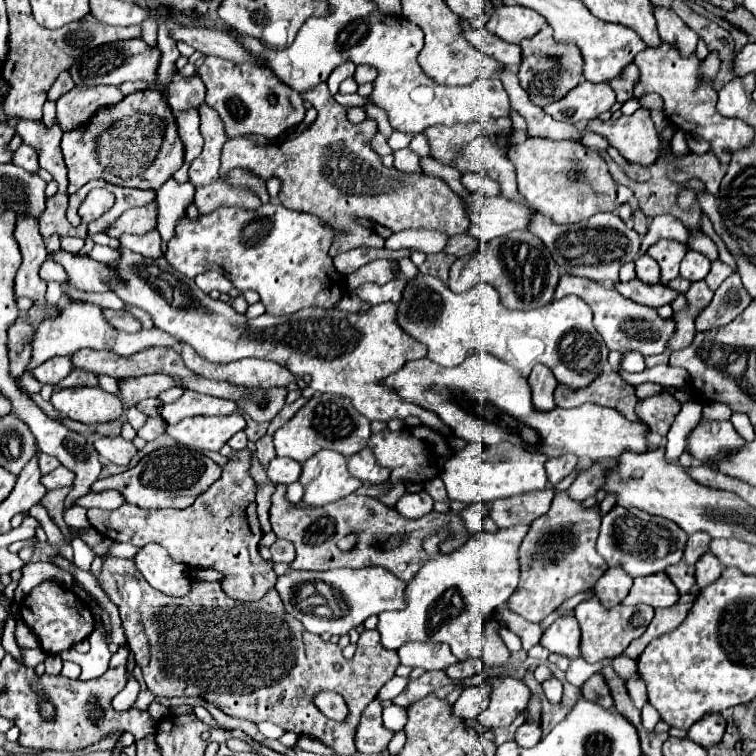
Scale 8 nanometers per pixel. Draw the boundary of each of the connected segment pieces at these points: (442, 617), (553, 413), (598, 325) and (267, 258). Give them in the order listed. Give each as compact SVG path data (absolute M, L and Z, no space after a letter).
M529 525L499 529L497 533L479 531L467 545L451 553L441 553L437 547L447 533L429 537L423 543L429 561L405 587L407 607L399 611L383 611L383 615L379 615L377 631L381 633L381 643L387 649L399 649L407 641L447 643L459 661L480 658L480 635L485 623L493 619L497 605L507 601L519 583L517 549L527 529Z
M487 353L469 355L457 367L441 367L427 357L417 359L385 377L383 383L393 387L405 401L437 413L453 433L465 441L477 441L483 445L509 441L511 445L525 447L525 451L545 453L547 457L573 453L586 466L599 459L611 459L619 455L619 451L643 453L649 447L647 427L639 421L633 423L625 419L611 407L585 403L573 409L535 409L527 379L501 359Z
M563 275L559 279L557 291L555 291L555 299L561 299L565 295L577 295L581 297L595 315L595 329L599 331L601 337L605 337L605 345L609 349L615 349L619 353L623 351L639 351L643 355L659 355L665 351L665 347L669 345L671 337L675 335L677 323L673 317L663 319L657 315L657 309L647 307L647 305L639 305L631 299L623 299L623 295L619 295L619 291L615 291L613 287L605 287L597 281L585 279L585 277L571 277L571 275Z
M281 203L261 205L259 211L243 211L243 209L217 209L211 215L201 215L197 221L189 221L183 217L175 229L175 235L169 241L169 249L165 253L167 261L183 275L195 277L209 269L209 265L219 265L229 273L227 277L239 291L253 289L261 295L261 303L265 305L269 315L291 315L307 307L333 307L345 295L343 275L339 275L329 257L331 245L331 229L323 229L321 221L315 215L299 213L283 207Z

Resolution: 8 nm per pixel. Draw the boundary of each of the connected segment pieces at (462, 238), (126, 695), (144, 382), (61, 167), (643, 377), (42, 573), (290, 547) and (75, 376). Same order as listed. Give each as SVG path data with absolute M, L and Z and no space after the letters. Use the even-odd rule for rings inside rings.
M465 231L465 233L457 235L457 237L451 237L449 243L447 243L447 247L445 247L445 251L451 253L451 255L455 255L455 257L467 257L467 255L479 251L479 247L483 247L479 243L479 239L467 235L467 231Z
M131 675L129 681L127 681L127 685L125 685L125 689L113 699L113 709L117 709L117 711L131 709L133 703L137 701L137 697L139 697L139 691L141 691L139 681L135 679L135 675Z
M153 373L153 375L143 375L143 377L135 377L135 379L119 379L119 397L125 403L125 407L135 407L139 401L147 399L147 397L157 397L159 393L179 385L175 379L171 379L169 375L161 375L161 373Z
M21 119L17 125L17 133L23 137L23 143L33 145L39 155L39 165L53 175L61 193L67 193L67 167L61 155L61 127L55 121L51 127L45 125L43 119L38 121Z
M659 365L653 369L645 369L641 373L627 373L619 369L619 375L631 385L653 381L663 385L665 389L681 389L681 387L687 387L687 381L689 381L689 373L685 369L675 369L671 365Z
M43 561L27 563L27 565L23 565L23 575L21 575L19 585L17 585L17 589L15 589L15 603L21 603L21 601L23 601L41 581L45 581L45 579L55 579L55 581L59 581L61 585L73 589L73 585L71 585L71 581L73 581L71 573L63 571L63 569L57 567L55 563L49 563L49 561L47 561L47 563L43 563Z
M275 539L275 543L269 549L271 549L271 559L273 561L291 563L295 559L295 547L290 541Z
M73 369L73 371L57 385L57 389L79 387L79 385L97 385L95 373L87 373L87 371L83 371L83 369Z

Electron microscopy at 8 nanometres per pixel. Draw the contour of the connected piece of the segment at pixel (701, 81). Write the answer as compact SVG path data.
M661 43L659 47L649 47L643 53L639 53L633 61L639 67L639 83L633 87L635 97L643 97L647 93L659 93L663 99L663 111L665 117L677 127L683 129L689 135L701 137L707 143L711 143L711 151L717 155L721 163L729 163L731 153L737 149L743 149L755 141L755 129L741 119L723 117L715 109L717 103L717 91L713 89L713 79L717 77L721 69L721 59L715 53L709 53L707 59L699 59L697 53L691 55L679 55L679 49L675 49L671 43Z

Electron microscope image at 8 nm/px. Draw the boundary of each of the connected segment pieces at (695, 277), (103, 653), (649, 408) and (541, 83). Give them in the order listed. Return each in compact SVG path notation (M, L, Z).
M689 251L681 263L681 277L689 281L701 281L707 277L711 269L711 261L699 253L699 251Z
M99 627L89 635L89 643L91 643L89 653L77 653L75 649L63 651L63 659L71 659L71 661L75 661L75 663L81 665L83 673L81 673L79 679L101 677L109 669L111 651L107 649L107 641L99 633Z
M667 391L639 401L639 407L635 409L639 419L643 423L647 423L649 429L657 435L667 435L667 431L679 411L681 411L681 403Z
M543 27L535 37L525 39L521 47L523 47L523 63L519 69L519 81L535 105L545 107L553 101L559 101L577 83L583 81L583 57L579 49L575 45L557 43L553 39L551 27Z

